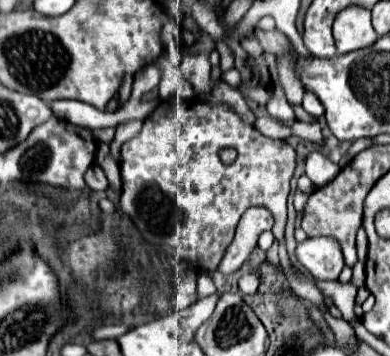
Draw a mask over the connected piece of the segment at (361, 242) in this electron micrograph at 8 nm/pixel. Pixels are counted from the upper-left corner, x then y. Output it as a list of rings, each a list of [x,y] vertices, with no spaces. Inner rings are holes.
[[[363,225],[357,231],[357,255],[359,255],[359,263],[363,263],[367,257],[367,233],[365,233]]]

